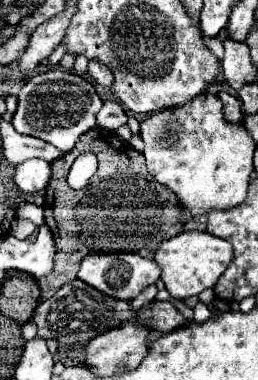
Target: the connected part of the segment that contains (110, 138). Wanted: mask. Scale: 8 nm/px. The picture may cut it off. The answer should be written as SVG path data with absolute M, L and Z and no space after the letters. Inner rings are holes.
M93 128L81 136L77 146L51 164L53 176L45 194L45 224L53 232L57 254L55 268L49 276L39 280L41 298L53 296L63 284L77 278L79 262L91 252L137 252L153 260L157 246L183 232L187 210L179 204L177 196L159 184L145 166L143 154L133 150L115 132ZM91 150L99 160L99 170L83 190L73 190L67 184L67 172L75 158Z

